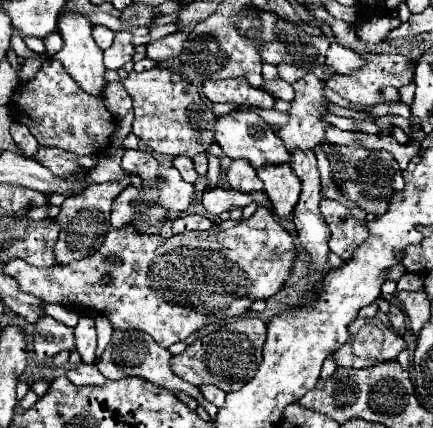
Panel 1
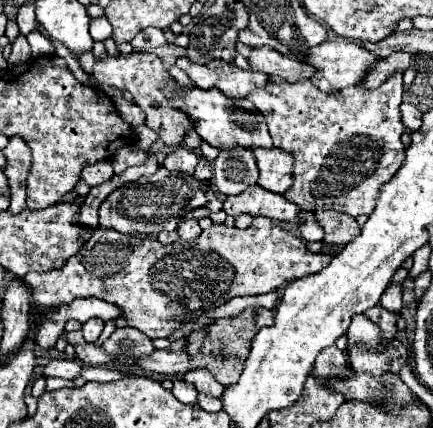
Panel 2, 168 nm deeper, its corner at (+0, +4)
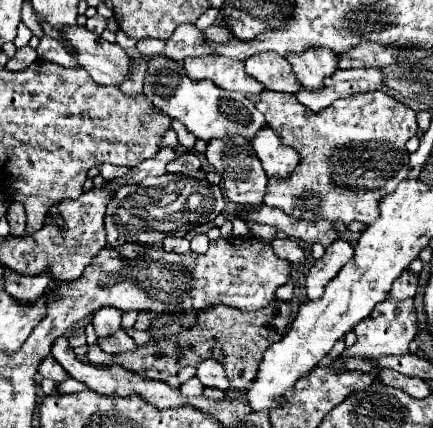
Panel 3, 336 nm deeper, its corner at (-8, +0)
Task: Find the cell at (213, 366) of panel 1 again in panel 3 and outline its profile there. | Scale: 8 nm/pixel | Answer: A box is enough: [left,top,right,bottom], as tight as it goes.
[86,300,290,388]

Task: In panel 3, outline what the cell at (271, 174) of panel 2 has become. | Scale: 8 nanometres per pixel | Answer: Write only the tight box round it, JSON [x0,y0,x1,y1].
[250,126,298,178]

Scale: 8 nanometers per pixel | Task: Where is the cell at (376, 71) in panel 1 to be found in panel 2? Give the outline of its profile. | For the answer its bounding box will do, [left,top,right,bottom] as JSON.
[306,38,380,92]

